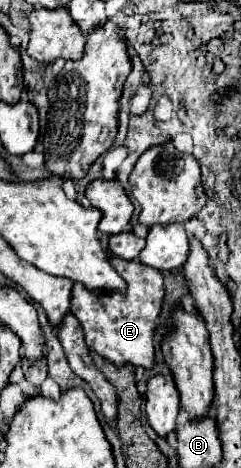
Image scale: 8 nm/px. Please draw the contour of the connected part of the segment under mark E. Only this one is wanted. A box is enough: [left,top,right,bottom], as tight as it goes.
[71,257,165,369]

